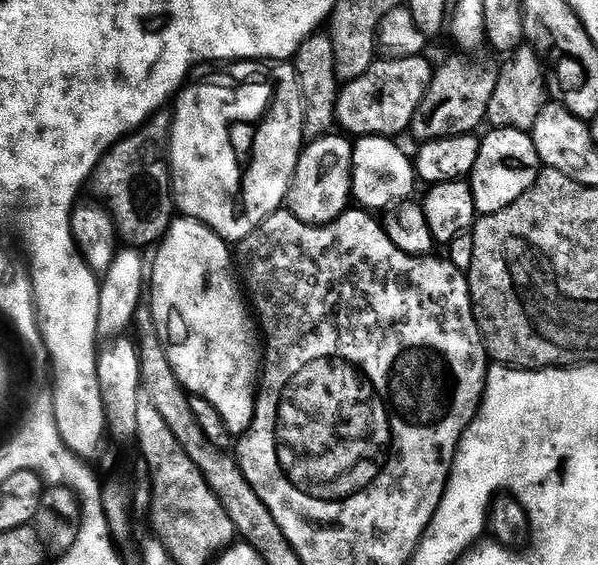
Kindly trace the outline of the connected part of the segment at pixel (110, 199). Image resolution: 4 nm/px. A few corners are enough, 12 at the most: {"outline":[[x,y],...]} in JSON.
{"outline":[[156,111],[103,154],[93,185],[124,242],[176,220],[173,117]]}

